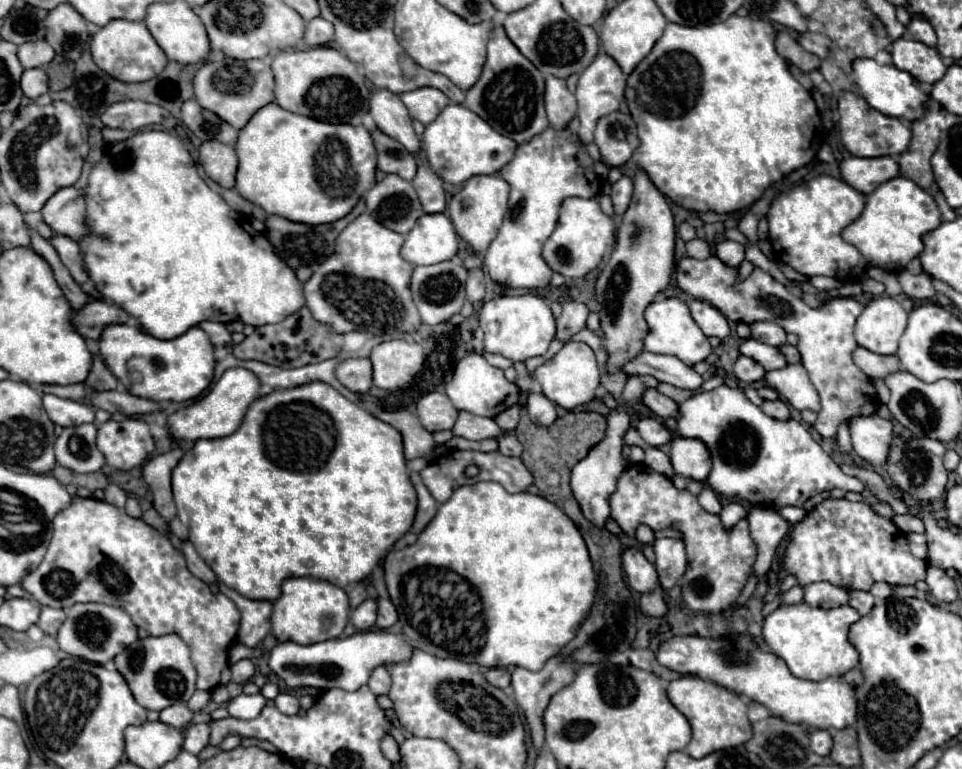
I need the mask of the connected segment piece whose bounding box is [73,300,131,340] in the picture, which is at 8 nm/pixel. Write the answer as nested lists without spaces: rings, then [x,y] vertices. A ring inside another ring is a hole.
[[[93,300],[81,312],[75,312],[73,322],[83,338],[99,340],[103,330],[109,324],[127,324],[127,322],[131,322],[131,318],[123,308],[119,308],[115,304],[109,304],[103,300]]]

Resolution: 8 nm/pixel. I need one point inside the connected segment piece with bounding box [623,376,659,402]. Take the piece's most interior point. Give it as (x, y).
(635, 385)

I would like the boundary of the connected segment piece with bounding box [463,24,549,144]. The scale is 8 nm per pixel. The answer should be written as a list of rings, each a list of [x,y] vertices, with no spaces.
[[[497,24],[487,46],[487,62],[483,66],[483,74],[465,92],[467,98],[463,104],[481,116],[499,134],[521,144],[549,126],[543,106],[543,86],[543,74],[527,58],[523,58],[523,54],[519,54],[517,46],[507,38],[503,26]]]

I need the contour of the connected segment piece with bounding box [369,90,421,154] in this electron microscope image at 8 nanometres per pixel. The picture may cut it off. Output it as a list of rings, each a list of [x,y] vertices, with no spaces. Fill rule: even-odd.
[[[377,90],[371,96],[369,102],[369,112],[383,134],[395,138],[399,144],[407,146],[411,154],[417,154],[421,150],[421,140],[417,138],[411,116],[407,114],[407,108],[403,102],[399,102],[399,96],[389,92],[389,90]]]

